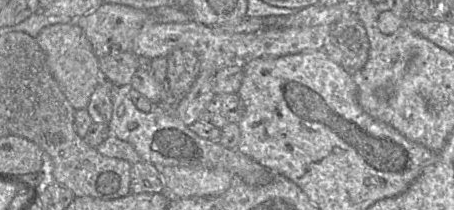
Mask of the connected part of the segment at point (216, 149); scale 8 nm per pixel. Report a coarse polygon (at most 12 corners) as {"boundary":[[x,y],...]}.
{"boundary":[[113,86],[110,134],[156,167],[222,168],[251,186],[272,171],[199,137],[173,111],[138,110]]}

